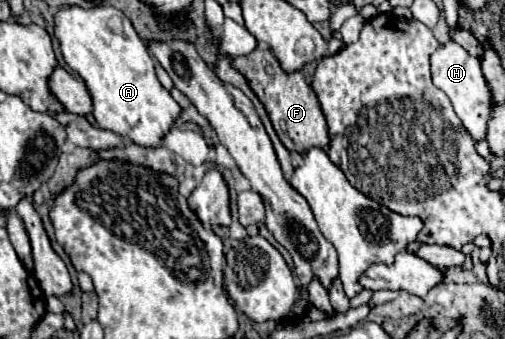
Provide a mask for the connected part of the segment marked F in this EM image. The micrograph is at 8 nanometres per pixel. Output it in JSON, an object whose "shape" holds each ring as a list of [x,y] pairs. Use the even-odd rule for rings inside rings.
{"shape":[[[260,45],[254,53],[246,57],[236,57],[232,61],[234,69],[238,69],[244,79],[248,81],[250,89],[256,93],[256,97],[262,101],[280,141],[286,149],[306,153],[310,147],[328,147],[328,129],[322,115],[322,109],[318,105],[318,97],[312,89],[312,85],[306,81],[306,75],[302,71],[286,73],[278,59],[272,55],[270,47]]]}

